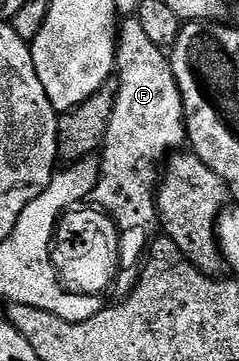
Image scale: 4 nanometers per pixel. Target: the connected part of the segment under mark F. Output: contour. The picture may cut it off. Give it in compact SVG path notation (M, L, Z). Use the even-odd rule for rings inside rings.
M135 16L125 17L118 26L114 81L114 116L110 116L110 128L106 128L104 145L98 154L100 179L94 202L110 215L121 231L144 230L147 226L155 227L158 222L162 163L187 143L188 129L169 55L146 37Z

